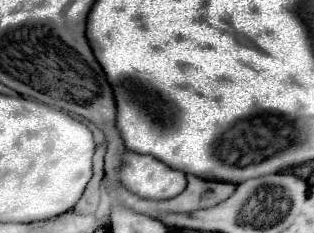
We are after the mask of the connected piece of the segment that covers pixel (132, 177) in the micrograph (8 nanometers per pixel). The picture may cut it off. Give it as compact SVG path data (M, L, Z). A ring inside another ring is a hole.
M129 150L123 154L119 180L129 188L129 192L137 192L137 196L153 200L173 198L187 186L183 172L161 164L153 156L141 156Z

